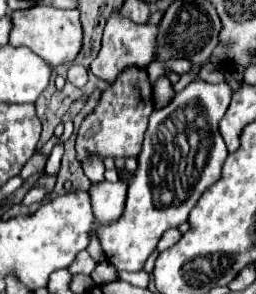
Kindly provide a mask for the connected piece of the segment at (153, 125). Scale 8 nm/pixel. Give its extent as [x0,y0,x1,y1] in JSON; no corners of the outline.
[97,81,231,271]

